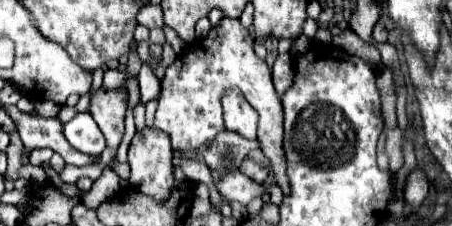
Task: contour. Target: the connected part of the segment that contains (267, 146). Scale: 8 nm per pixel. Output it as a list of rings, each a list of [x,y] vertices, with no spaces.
[[[224,17],[216,27],[210,29],[208,37],[202,39],[204,55],[180,55],[176,61],[166,69],[166,77],[162,79],[162,95],[160,105],[156,109],[154,127],[168,133],[174,149],[196,149],[212,141],[216,133],[222,131],[222,109],[220,97],[226,87],[238,85],[250,101],[250,105],[258,111],[258,143],[262,153],[272,163],[272,173],[276,185],[282,189],[284,195],[290,193],[288,177],[286,177],[286,157],[282,149],[282,103],[272,83],[270,67],[264,59],[258,59],[254,49],[254,39],[250,37],[248,29],[240,25],[238,19]]]

